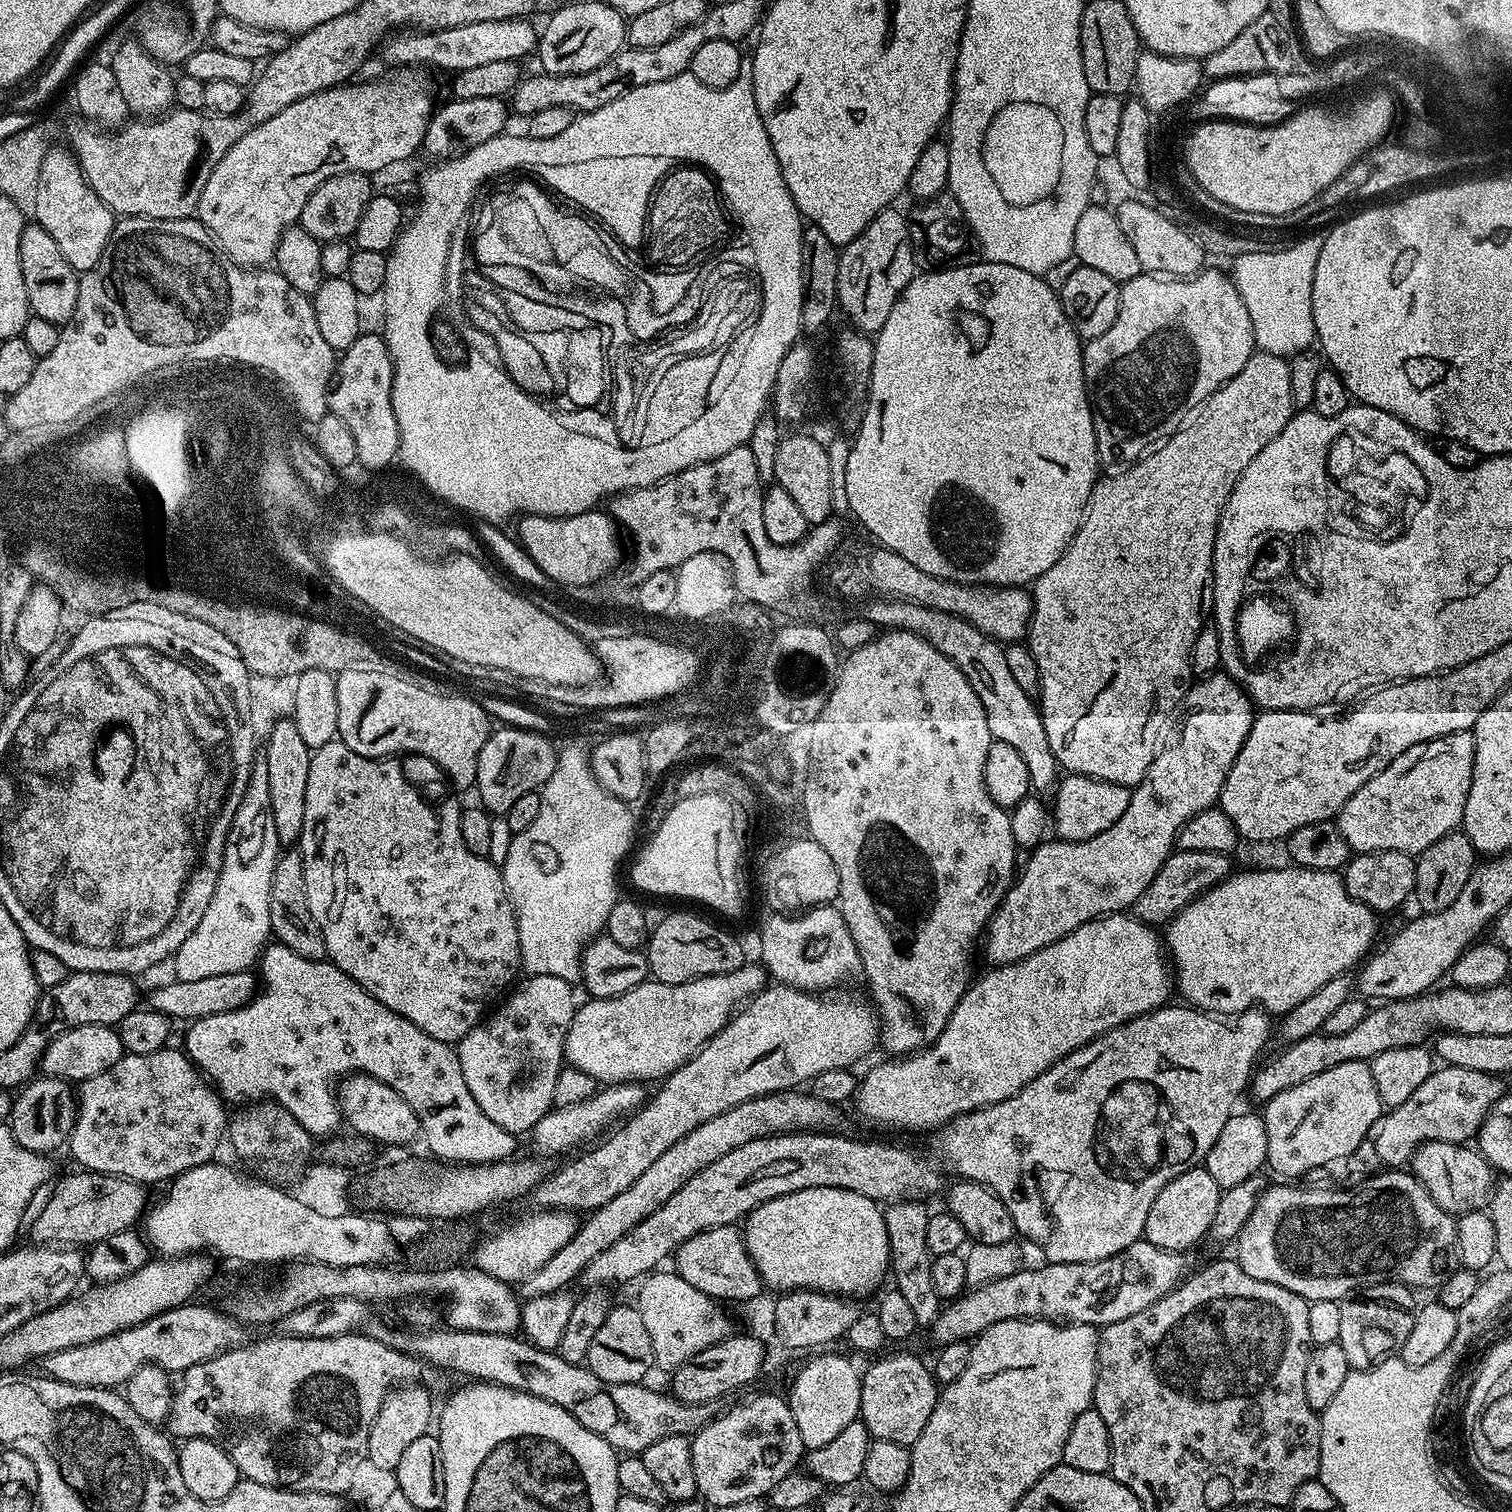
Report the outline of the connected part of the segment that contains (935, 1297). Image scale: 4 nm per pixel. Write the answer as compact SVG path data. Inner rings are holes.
M914 1200L892 1202L883 1209L886 1222L888 1245L892 1251L890 1261L890 1280L893 1280L894 1291L906 1298L912 1308L914 1322L921 1329L928 1330L942 1311L942 1301L938 1290L934 1290L934 1281L930 1274L933 1257L926 1246L926 1222L930 1215L927 1203Z

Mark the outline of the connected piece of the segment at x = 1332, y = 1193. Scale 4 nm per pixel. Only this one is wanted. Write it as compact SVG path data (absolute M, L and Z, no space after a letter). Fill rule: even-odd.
M1384 1170L1361 1184L1344 1188L1291 1188L1291 1183L1276 1183L1280 1184L1265 1187L1254 1214L1250 1214L1234 1241L1234 1259L1250 1278L1282 1286L1309 1302L1341 1301L1361 1288L1386 1282L1404 1284L1413 1290L1436 1290L1458 1267L1457 1217L1442 1210L1411 1171Z

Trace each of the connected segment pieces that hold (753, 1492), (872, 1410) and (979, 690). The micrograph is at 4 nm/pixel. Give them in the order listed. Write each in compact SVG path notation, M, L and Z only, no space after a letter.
M783 1395L756 1396L731 1408L732 1405L690 1440L696 1491L711 1506L731 1506L733 1502L746 1502L746 1498L758 1500L767 1497L782 1478L797 1471L799 1464L796 1463L799 1460L801 1463L806 1452L798 1435L798 1426L794 1423L794 1414L790 1414L790 1406Z
M900 1352L889 1360L880 1360L867 1369L863 1369L860 1377L862 1386L862 1402L859 1419L868 1427L873 1440L898 1442L911 1446L918 1442L918 1434L930 1422L930 1414L934 1414L938 1385L932 1369L923 1364L916 1356L908 1352Z
M876 598L871 603L873 604L866 612L866 619L870 623L884 630L918 634L926 642L933 644L939 652L946 654L946 658L950 658L950 662L954 662L954 666L958 666L958 670L966 674L966 682L974 686L974 694L978 694L982 710L986 710L986 726L990 726L993 741L1010 746L1024 759L1033 793L1051 793L1061 779L1062 769L1050 750L1037 701L1028 697L1027 690L1012 673L1008 656L1000 649L1003 648L1001 641L993 640L961 617L911 604L908 600Z

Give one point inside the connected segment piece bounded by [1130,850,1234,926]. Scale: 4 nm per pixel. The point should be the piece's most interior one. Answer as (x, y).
(1184, 875)

